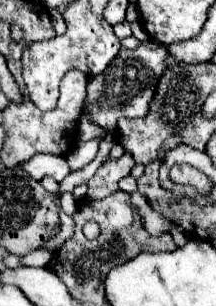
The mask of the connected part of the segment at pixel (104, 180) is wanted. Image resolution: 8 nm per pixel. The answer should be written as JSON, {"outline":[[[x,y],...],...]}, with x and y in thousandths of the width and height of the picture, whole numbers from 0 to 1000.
{"outline":[[[574,500],[537,526],[481,526],[444,572],[407,592],[407,644],[426,644],[426,657],[454,657],[500,644],[500,624],[546,624],[546,592],[602,565],[611,539],[620,520],[602,513],[602,500]]]}

